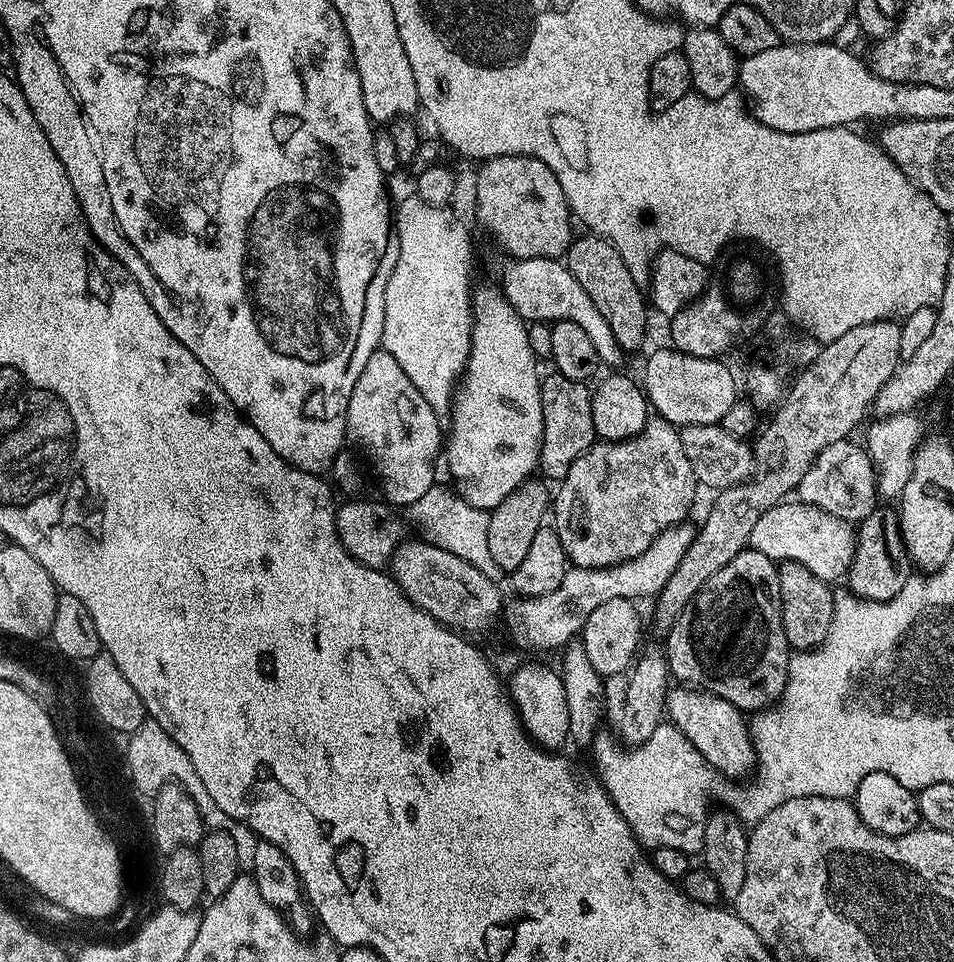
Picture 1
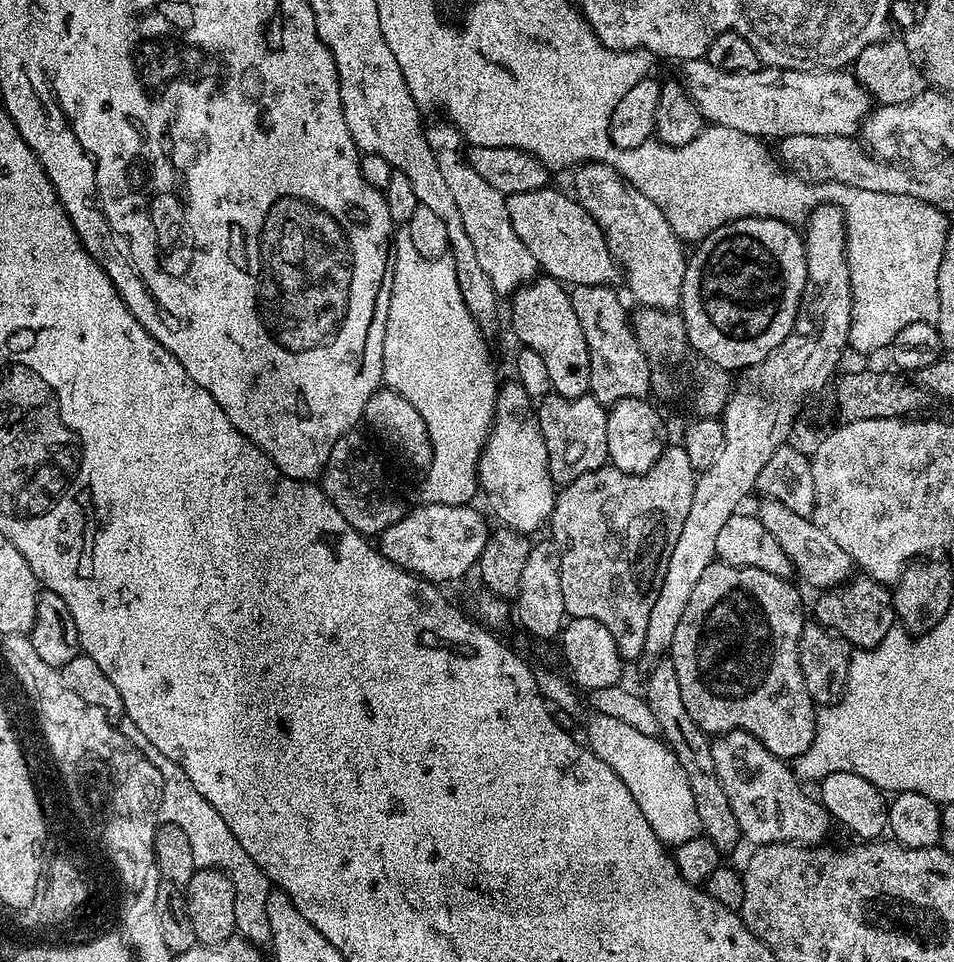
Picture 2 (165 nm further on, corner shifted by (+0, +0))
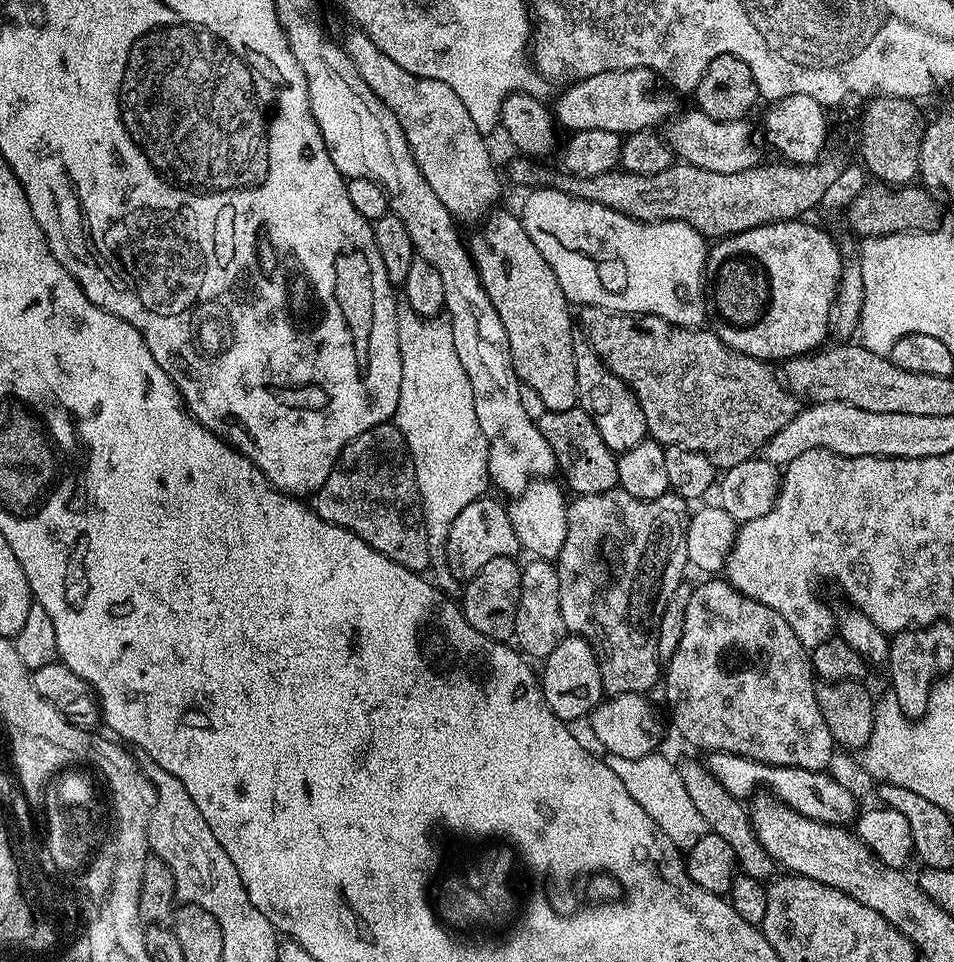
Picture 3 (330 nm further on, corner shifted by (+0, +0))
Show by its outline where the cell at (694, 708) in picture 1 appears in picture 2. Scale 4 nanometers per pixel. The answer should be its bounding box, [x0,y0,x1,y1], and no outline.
[711,730,834,846]

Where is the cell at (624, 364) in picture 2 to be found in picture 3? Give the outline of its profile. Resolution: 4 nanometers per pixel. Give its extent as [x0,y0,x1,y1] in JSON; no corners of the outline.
[572,330,648,454]

